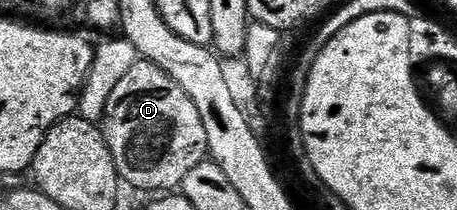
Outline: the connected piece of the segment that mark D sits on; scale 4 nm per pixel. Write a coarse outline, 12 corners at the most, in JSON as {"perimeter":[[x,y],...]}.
{"perimeter":[[146,61],[109,93],[120,180],[174,192],[208,158],[189,93]]}

